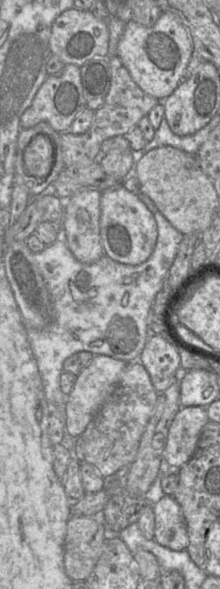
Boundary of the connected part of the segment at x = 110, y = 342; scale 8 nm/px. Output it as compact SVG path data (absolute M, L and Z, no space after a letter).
M133 174L129 175L124 181L123 181L123 187L125 187L127 190L130 192L136 194L140 200L147 206L147 208L150 210L150 212L154 215L155 221L157 223L157 242L155 245L155 248L151 254L151 256L143 263L139 265L126 265L126 264L121 264L119 262L116 262L109 258L106 254L104 254L98 261L92 263L92 264L85 264L80 262L75 258L75 256L72 254L70 251L65 239L64 239L64 230L62 229L62 222L61 222L61 228L59 226L59 232L60 232L60 237L56 239L52 244L46 246L41 252L35 253L34 259L36 261L36 264L39 268L40 273L42 274L47 289L49 291L51 301L53 304L53 309L54 309L54 321L45 327L44 329L41 330L35 330L35 329L27 329L27 336L28 340L30 343L30 347L32 349L32 353L34 355L34 358L37 363L38 371L42 380L42 386L45 394L46 401L49 406L49 416L51 412L61 412L61 417L65 419L65 427L64 427L64 435L63 435L63 440L61 444L65 446L70 452L71 452L71 458L73 455L75 455L75 440L76 438L72 437L66 430L66 404L67 404L67 396L61 391L60 387L60 376L62 374L63 370L63 362L70 357L71 355L80 352L80 351L88 351L94 355L107 355L110 357L113 357L115 359L119 359L125 362L133 362L133 361L139 361L140 354L147 342L148 334L147 334L147 326L146 326L146 319L149 313L149 310L151 308L151 305L157 295L157 293L163 289L167 283L168 283L168 274L169 270L173 264L173 261L177 255L179 244L183 239L183 234L179 232L172 224L166 219L166 217L158 210L156 207L155 203L152 201L152 199L142 193L140 191L140 186L138 179L136 176Z

